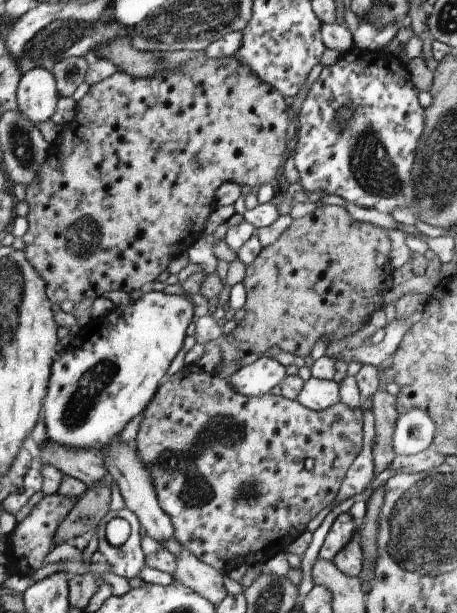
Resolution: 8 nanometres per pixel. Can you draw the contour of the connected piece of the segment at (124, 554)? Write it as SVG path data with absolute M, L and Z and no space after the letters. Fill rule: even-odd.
M124 507L118 510L112 510L111 516L126 518L132 526L133 534L131 538L120 547L113 546L108 539L106 533L107 522L103 522L97 528L98 547L106 558L107 562L112 565L113 573L124 576L125 578L135 578L141 574L143 566L146 564L146 555L141 546L141 521L140 518L129 508Z

